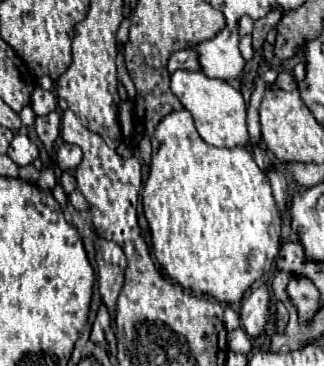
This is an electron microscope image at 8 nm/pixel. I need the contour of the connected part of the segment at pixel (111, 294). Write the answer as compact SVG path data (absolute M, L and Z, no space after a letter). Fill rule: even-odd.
M95 238L97 248L97 270L99 270L99 292L103 304L111 312L111 322L115 320L115 304L117 296L123 288L123 272L127 268L127 258L115 242L107 242L103 238Z

